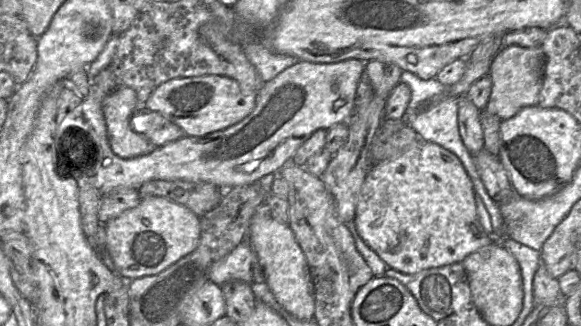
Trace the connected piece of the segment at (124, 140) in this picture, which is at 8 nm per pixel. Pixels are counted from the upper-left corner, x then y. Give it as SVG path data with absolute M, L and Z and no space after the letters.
M118 87L102 100L110 147L123 159L147 155L157 148L143 133L133 130L131 118L136 109L136 91L130 87Z

